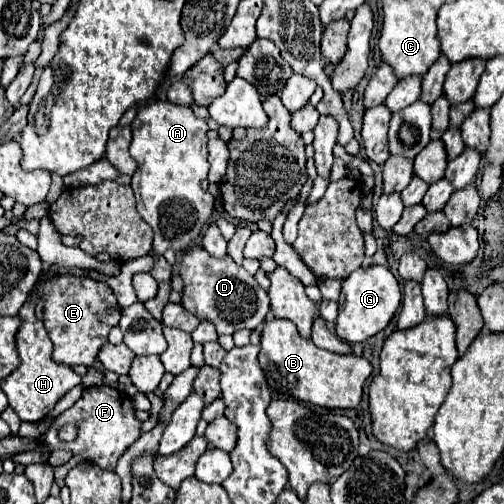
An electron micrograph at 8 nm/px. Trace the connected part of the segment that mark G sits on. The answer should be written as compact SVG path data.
M368 266L354 270L342 282L342 298L338 302L338 320L336 320L338 338L352 344L364 342L366 338L378 334L392 320L394 312L400 308L400 302L402 302L400 284L386 266Z

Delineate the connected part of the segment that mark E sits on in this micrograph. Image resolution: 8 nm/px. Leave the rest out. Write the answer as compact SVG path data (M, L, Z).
M66 274L46 280L42 294L46 298L44 326L50 334L50 340L54 342L54 362L66 366L92 366L98 350L108 342L110 328L118 326L120 322L120 306L112 288L106 282Z

